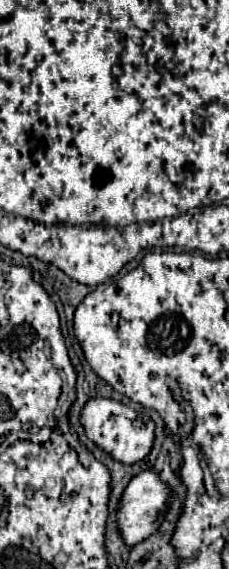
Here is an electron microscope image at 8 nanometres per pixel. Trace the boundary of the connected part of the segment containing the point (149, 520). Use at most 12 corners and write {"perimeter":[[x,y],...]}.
{"perimeter":[[152,470],[124,488],[116,512],[124,544],[158,528],[166,484]]}

